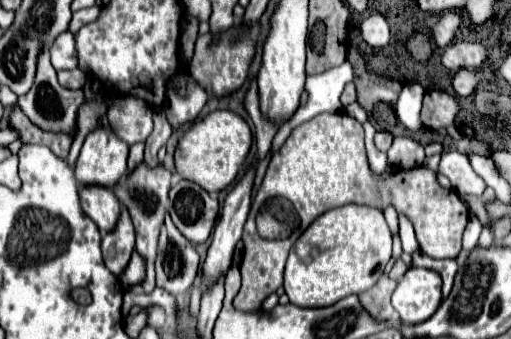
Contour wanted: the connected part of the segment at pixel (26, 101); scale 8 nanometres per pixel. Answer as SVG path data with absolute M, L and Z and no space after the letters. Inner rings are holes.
M44 47L38 55L38 61L36 61L36 79L34 79L34 85L32 89L18 97L18 107L22 109L22 113L40 129L44 131L52 131L52 133L72 133L74 131L74 125L76 125L76 115L78 115L78 107L84 103L84 91L78 89L66 89L58 83L56 79L56 71L50 63L50 55L48 55L48 49Z

